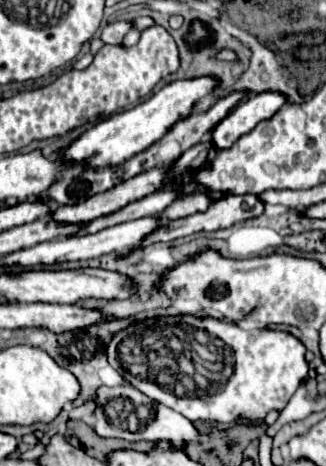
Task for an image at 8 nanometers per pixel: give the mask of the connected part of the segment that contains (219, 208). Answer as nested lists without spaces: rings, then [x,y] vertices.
[[[244,194],[244,196],[236,196],[236,198],[220,198],[202,214],[192,214],[192,216],[186,216],[180,220],[166,222],[158,230],[150,232],[136,248],[140,250],[154,242],[170,242],[176,238],[186,238],[186,236],[190,236],[194,232],[202,232],[202,230],[214,232],[220,228],[230,228],[236,222],[260,216],[262,210],[264,210],[264,204],[252,194]]]

